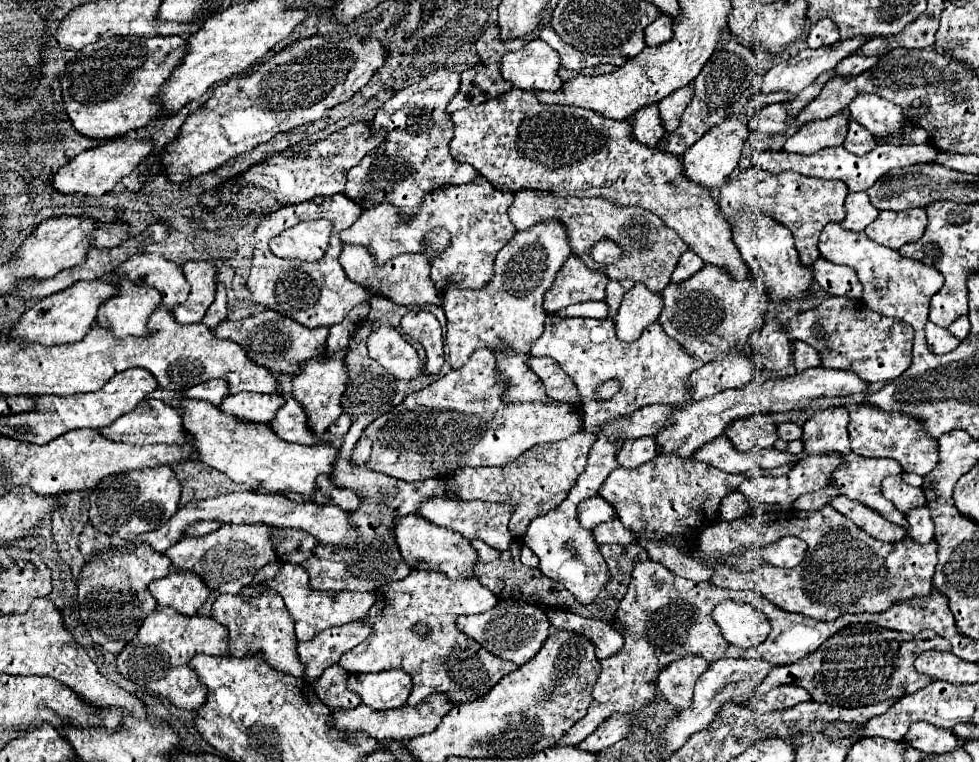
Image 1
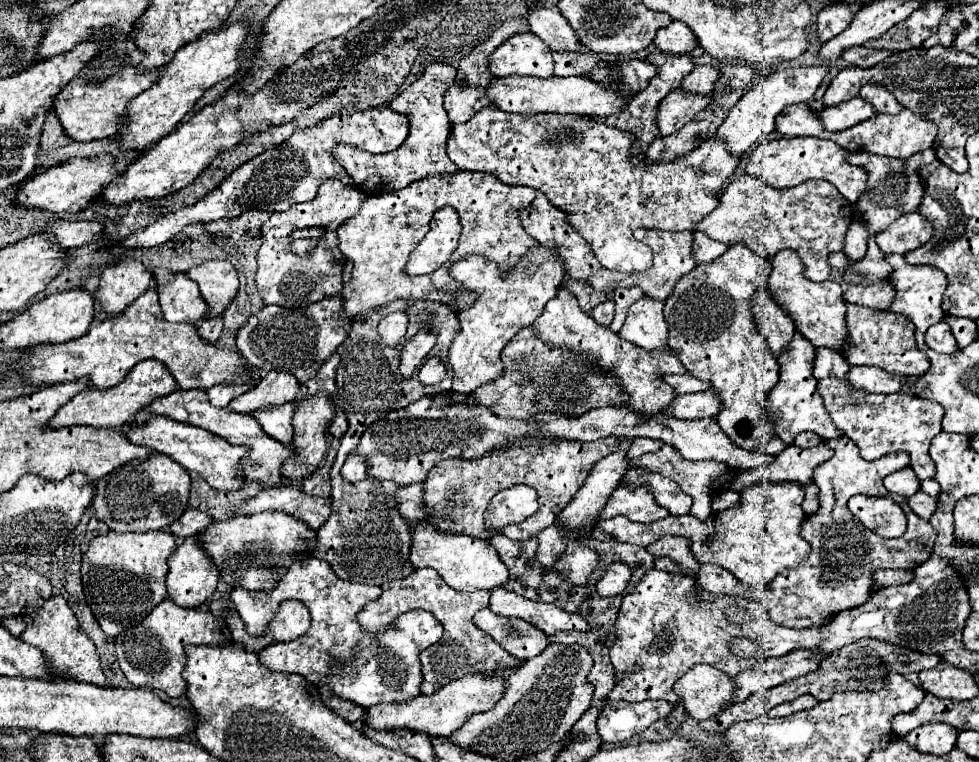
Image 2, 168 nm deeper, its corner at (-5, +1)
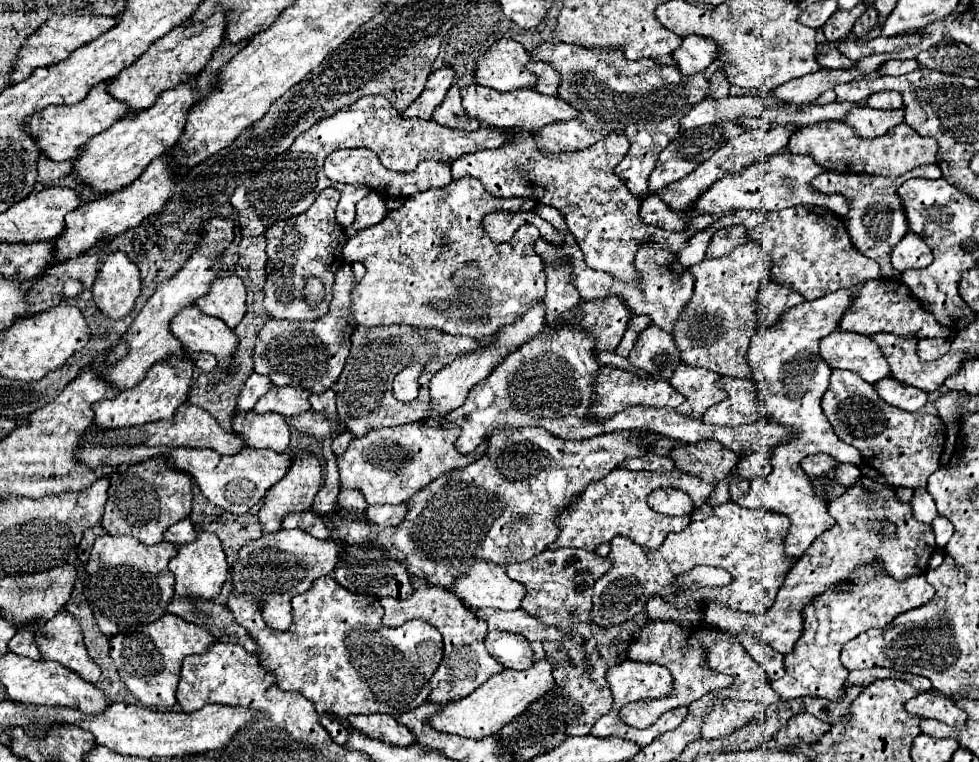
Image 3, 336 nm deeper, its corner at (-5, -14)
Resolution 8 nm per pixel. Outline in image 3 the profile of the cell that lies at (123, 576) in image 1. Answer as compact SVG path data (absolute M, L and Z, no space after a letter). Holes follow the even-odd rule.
M98 537L92 545L90 559L86 563L86 581L84 581L84 595L88 605L94 611L96 623L104 635L112 637L116 633L134 631L138 625L152 623L166 613L166 605L174 595L174 575L168 569L168 561L176 555L176 545L162 541L158 545L142 545L138 539L126 537Z

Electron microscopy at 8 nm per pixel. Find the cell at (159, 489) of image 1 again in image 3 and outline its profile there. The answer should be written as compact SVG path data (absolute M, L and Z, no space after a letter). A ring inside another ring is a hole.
M166 455L128 467L124 473L110 477L108 503L102 517L102 527L110 535L130 535L144 545L156 545L164 539L164 531L190 515L192 507L192 477L174 469Z

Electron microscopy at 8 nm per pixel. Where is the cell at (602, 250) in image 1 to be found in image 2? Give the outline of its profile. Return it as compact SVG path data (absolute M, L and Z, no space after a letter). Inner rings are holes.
M490 104L476 112L472 120L454 124L448 138L448 156L458 170L480 170L494 174L504 184L530 186L544 192L544 196L564 212L584 212L586 218L570 220L576 230L590 242L594 256L604 268L620 272L644 272L652 265L653 254L649 247L632 236L636 228L656 230L694 230L694 226L712 212L718 204L718 192L724 180L736 170L738 158L730 156L724 142L712 138L702 142L688 156L676 158L674 162L648 164L642 158L638 164L632 162L634 136L628 130L612 128L604 122L596 122L590 116L580 114L510 114Z

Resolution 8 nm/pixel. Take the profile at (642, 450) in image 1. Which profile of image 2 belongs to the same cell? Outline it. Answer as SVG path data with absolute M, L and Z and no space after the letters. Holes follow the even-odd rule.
M634 438L630 450L626 452L626 458L628 458L628 460L634 460L634 458L640 458L640 456L644 456L644 454L648 454L648 452L656 452L658 448L662 448L662 444L664 444L664 442L660 442L660 440Z

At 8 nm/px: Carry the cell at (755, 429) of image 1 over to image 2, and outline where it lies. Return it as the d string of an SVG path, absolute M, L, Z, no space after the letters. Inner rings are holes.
M744 244L730 246L720 258L712 260L712 264L700 264L686 276L676 282L672 296L668 296L664 306L664 316L668 324L668 346L676 350L678 358L686 366L690 374L700 380L708 380L720 400L720 412L716 416L720 428L726 436L744 450L760 450L770 438L776 436L772 420L764 416L762 402L768 396L766 388L778 382L778 362L772 356L764 336L756 328L752 300L758 292L758 286L764 284L770 276L770 262L756 256Z

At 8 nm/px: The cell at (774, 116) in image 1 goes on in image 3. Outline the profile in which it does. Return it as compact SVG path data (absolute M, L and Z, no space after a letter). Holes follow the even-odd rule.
M816 123L812 127L800 127L790 143L788 143L790 153L798 155L810 155L816 159L816 163L826 169L826 171L836 171L836 173L856 173L856 175L904 175L912 171L914 167L936 163L936 139L930 137L920 137L912 127L906 123L892 127L886 135L876 137L876 139L864 139L852 131L846 123Z

